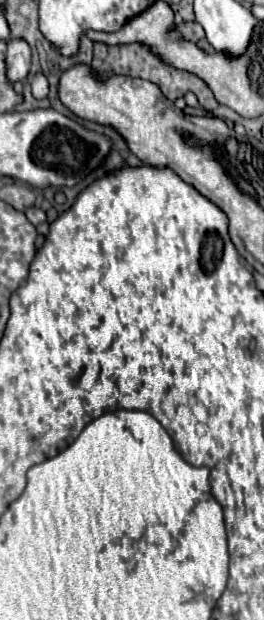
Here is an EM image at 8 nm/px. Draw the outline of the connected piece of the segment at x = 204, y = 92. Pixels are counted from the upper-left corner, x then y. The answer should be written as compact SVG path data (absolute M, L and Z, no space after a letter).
M94 43L94 61L92 61L92 69L98 71L102 77L112 75L112 73L126 73L130 77L140 77L140 79L148 79L152 83L156 83L162 89L162 95L170 101L174 101L176 97L184 97L186 91L192 91L198 97L198 103L206 109L206 111L214 111L220 103L214 99L212 89L196 75L188 73L188 71L176 71L174 67L168 67L166 63L162 63L156 55L150 53L148 47L140 45L140 43L132 43L132 45L106 45L106 43Z

